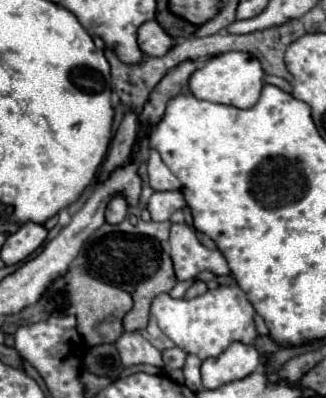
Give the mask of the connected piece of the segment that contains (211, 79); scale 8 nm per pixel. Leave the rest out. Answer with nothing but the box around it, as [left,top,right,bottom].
[189,52,265,108]

